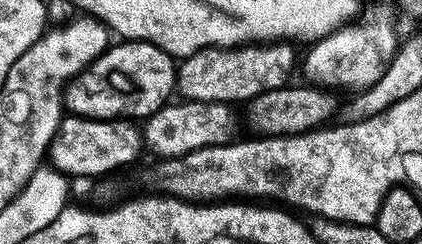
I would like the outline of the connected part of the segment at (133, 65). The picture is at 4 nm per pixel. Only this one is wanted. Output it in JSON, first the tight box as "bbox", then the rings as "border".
{"bbox":[63,40,177,121],"border":[[[122,40],[110,44],[101,57],[96,57],[89,68],[77,77],[72,77],[65,86],[63,105],[74,117],[90,117],[96,121],[115,121],[118,119],[144,119],[163,106],[170,104],[177,88],[177,66],[174,54],[165,53],[146,41]]]}

